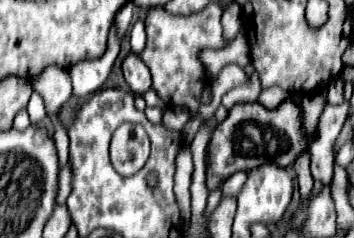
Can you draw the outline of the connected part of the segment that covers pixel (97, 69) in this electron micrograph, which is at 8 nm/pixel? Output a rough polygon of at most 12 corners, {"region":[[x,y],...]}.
{"region":[[114,23],[106,53],[92,63],[78,63],[70,71],[72,93],[92,95],[102,89],[118,57],[120,41]]}

